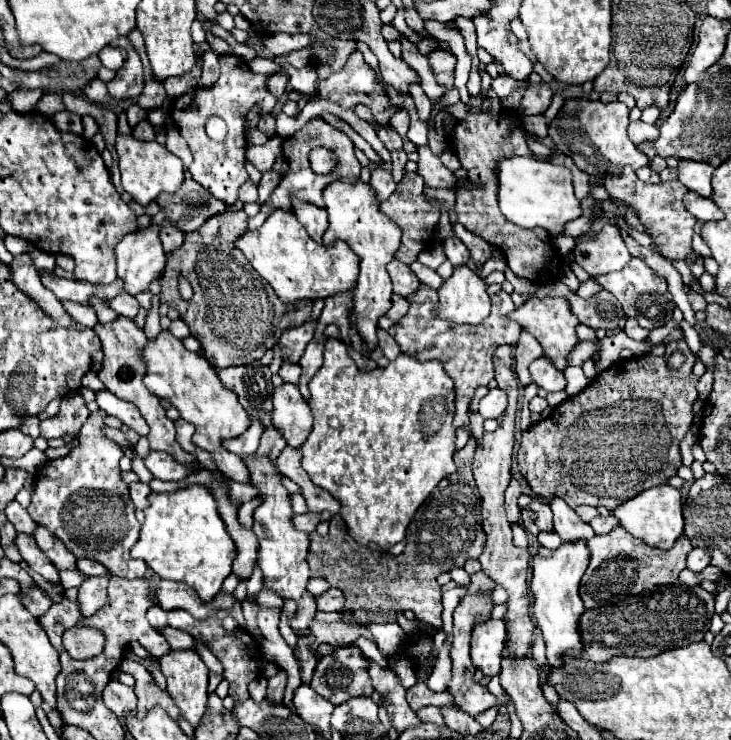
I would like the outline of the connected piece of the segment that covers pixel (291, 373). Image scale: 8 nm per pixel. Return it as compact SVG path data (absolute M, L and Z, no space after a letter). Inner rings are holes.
M283 362L281 368L279 368L279 376L281 376L285 382L297 384L297 380L299 380L299 376L301 376L301 366L299 366L299 364L293 364L293 362Z

